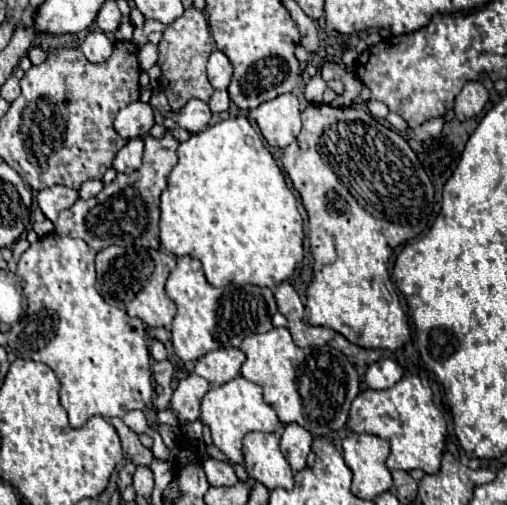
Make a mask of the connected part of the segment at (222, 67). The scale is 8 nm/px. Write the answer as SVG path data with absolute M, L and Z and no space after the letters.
M221 51L211 53L209 63L207 63L207 75L209 75L209 81L215 89L227 89L229 87L233 67L231 67L231 61L225 57L225 53L221 53Z

